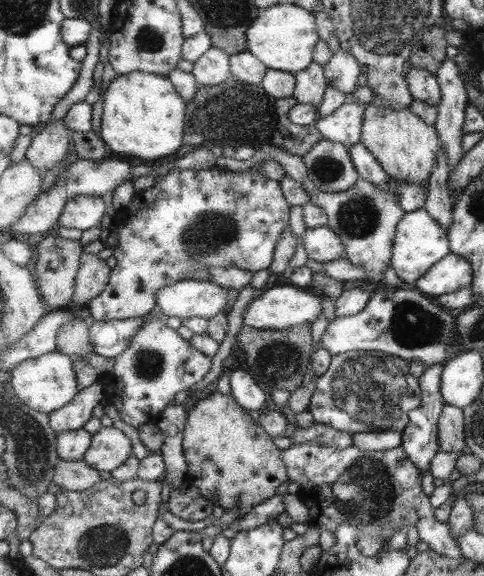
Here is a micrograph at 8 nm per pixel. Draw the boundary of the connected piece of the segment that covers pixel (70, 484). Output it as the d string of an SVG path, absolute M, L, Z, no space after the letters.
M60 458L60 463L56 464L55 483L64 490L84 491L100 482L100 470L94 469L85 460L66 461Z

